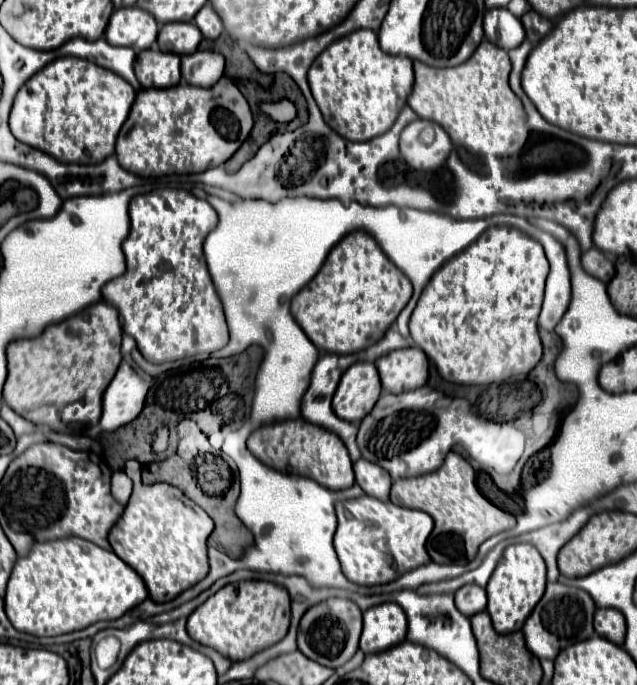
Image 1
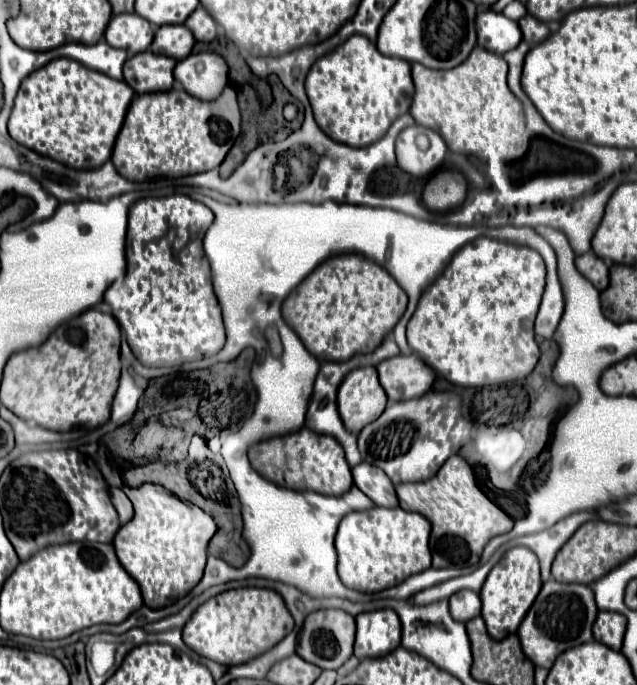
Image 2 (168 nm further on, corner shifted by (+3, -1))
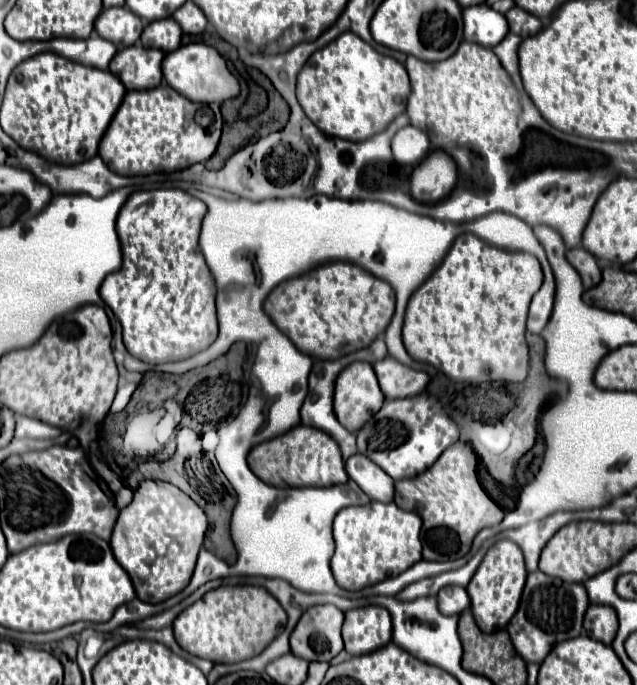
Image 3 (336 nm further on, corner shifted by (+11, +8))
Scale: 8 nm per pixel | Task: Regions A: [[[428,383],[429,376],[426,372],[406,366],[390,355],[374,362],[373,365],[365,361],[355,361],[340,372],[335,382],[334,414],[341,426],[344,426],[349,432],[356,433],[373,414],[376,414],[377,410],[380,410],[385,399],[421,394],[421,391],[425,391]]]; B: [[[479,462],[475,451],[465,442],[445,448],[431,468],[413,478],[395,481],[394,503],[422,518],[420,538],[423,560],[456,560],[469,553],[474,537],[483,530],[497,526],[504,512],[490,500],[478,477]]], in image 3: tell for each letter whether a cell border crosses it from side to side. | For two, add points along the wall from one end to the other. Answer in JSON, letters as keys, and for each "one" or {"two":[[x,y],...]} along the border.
{"A":{"two":[[373,365],[372,369],[376,376],[377,384],[385,398]]},"B":"one"}

